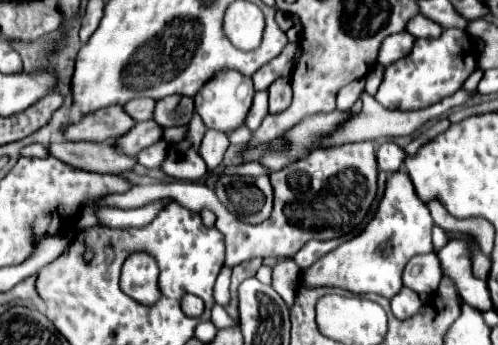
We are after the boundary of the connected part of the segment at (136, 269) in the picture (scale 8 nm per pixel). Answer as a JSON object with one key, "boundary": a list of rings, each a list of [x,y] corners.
{"boundary":[[[131,254],[120,276],[121,290],[140,304],[154,304],[160,298],[158,264],[148,254]]]}

